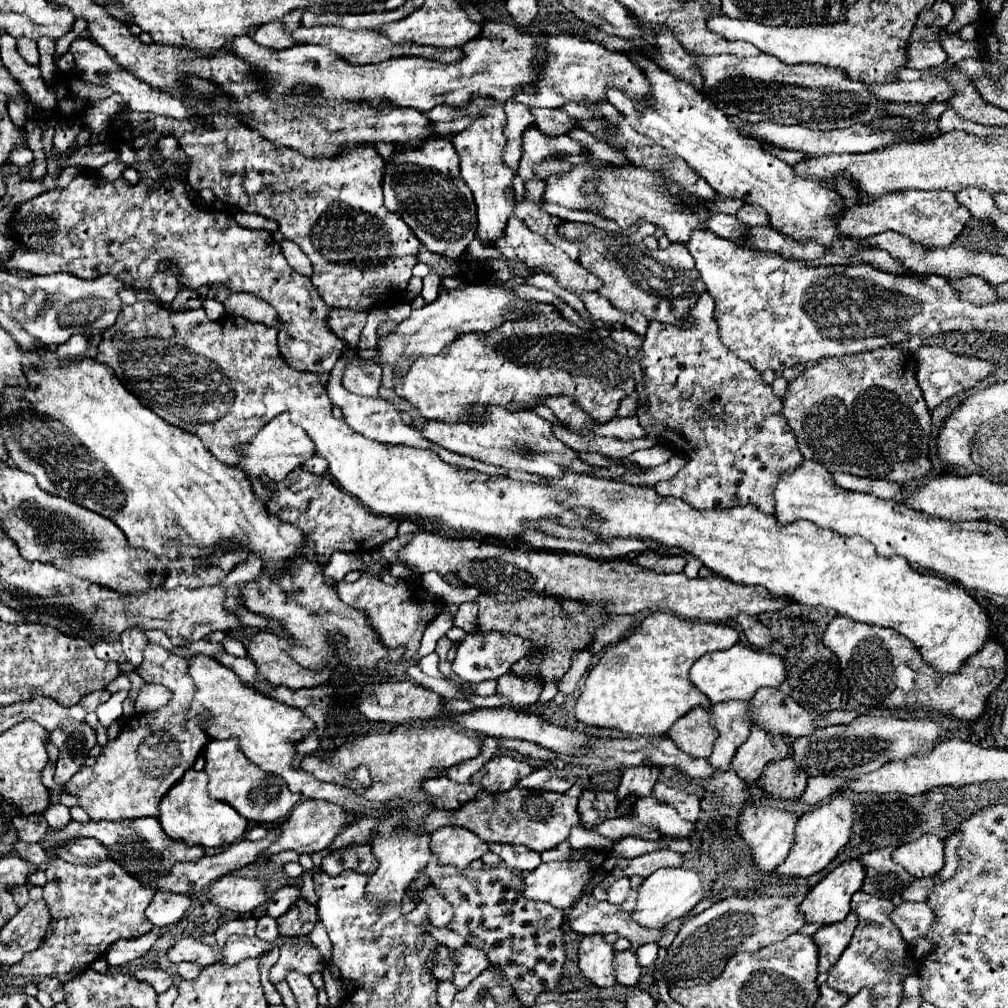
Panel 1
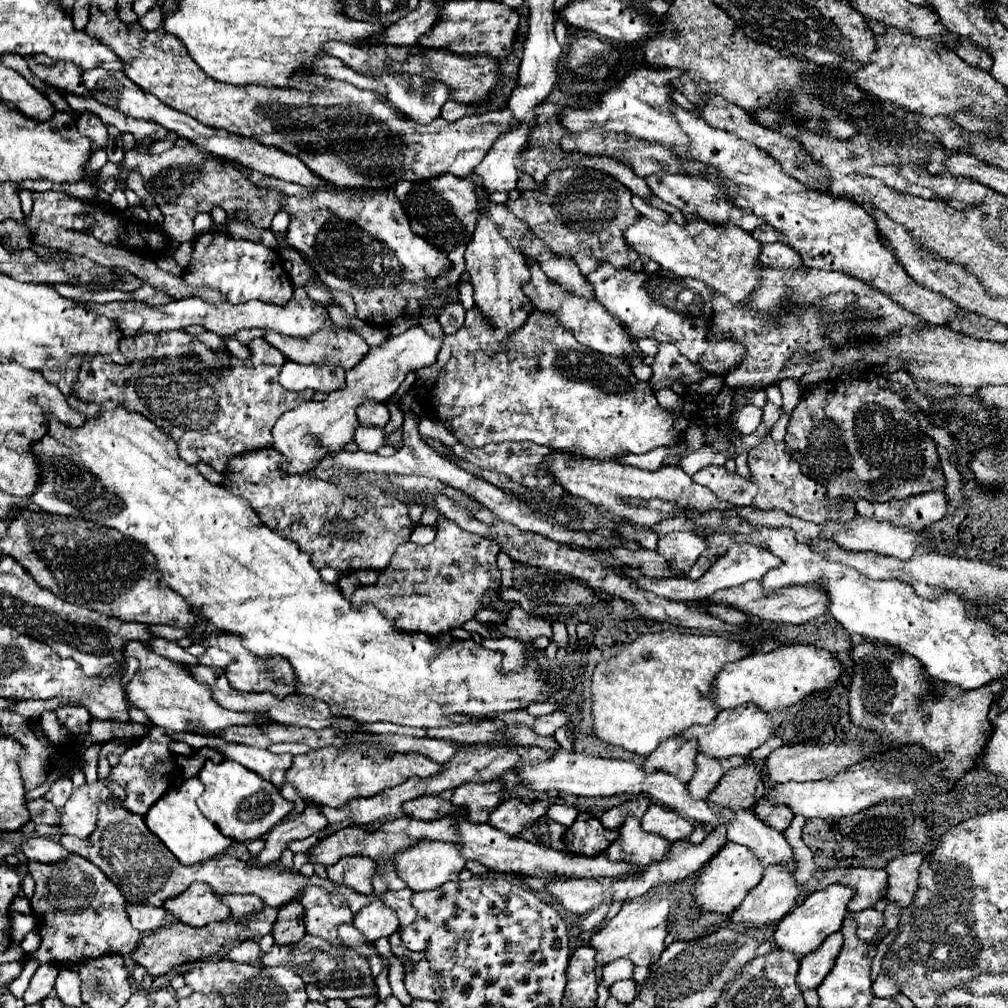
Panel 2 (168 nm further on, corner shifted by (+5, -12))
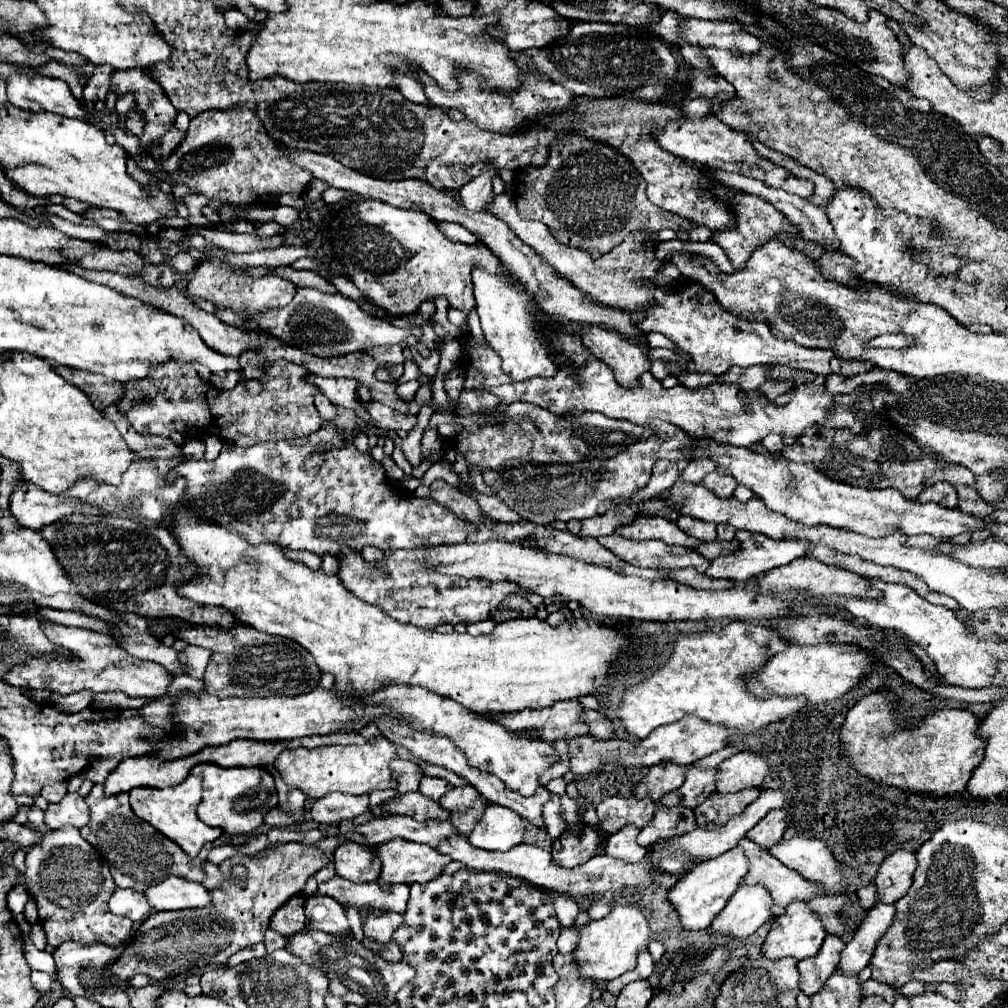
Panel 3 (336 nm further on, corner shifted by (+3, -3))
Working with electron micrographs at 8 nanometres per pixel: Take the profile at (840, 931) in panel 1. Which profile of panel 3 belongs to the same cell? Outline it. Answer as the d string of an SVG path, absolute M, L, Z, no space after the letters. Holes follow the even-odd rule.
M826 936L820 952L812 958L804 958L798 962L800 970L800 990L806 996L816 994L822 990L822 984L836 972L840 962L840 952L844 948L844 942L834 936Z

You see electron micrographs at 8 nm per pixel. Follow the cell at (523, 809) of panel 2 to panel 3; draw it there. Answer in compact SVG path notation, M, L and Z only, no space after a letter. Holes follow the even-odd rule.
M490 804L482 816L482 822L468 834L468 842L482 850L510 850L512 846L518 846L522 842L522 836L526 830L522 828L522 820L516 812Z

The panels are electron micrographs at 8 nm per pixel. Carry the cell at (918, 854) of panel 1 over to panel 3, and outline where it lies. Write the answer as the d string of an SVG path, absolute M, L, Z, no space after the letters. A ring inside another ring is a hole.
M896 850L894 854L886 856L880 870L874 876L874 884L878 892L876 902L894 904L896 900L900 900L912 884L914 870L916 870L914 852Z

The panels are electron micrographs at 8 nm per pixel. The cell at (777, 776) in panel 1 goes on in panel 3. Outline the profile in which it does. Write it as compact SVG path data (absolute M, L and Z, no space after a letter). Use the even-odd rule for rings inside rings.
M782 808L770 810L770 814L766 814L766 818L762 818L746 836L752 842L758 842L758 846L770 848L770 846L774 846L774 842L782 840L784 828L786 828L786 810L782 810Z

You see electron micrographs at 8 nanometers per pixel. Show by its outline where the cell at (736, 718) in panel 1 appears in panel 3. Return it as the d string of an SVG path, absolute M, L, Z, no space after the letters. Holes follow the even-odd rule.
M694 766L686 768L686 780L680 788L668 792L662 796L662 806L686 806L692 808L702 804L702 800L708 798L708 794L714 790L714 776L716 770L698 770Z

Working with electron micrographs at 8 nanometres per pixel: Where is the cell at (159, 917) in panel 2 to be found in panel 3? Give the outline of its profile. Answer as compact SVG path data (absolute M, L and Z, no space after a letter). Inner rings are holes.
M116 888L114 894L110 896L110 902L108 902L108 908L112 914L118 914L118 916L126 916L134 922L142 922L144 918L148 918L150 914L154 914L154 910L150 910L144 894L136 892L136 890L130 890L130 888Z

